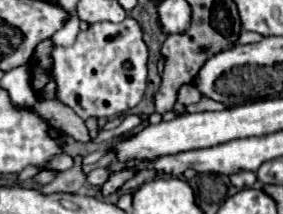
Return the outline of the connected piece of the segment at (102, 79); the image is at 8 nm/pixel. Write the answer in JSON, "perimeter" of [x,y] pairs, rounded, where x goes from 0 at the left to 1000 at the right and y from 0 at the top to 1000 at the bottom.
{"perimeter":[[[445,84],[431,112],[346,112],[318,140],[276,159],[269,196],[247,224],[198,215],[191,234],[191,364],[205,383],[205,467],[247,495],[290,561],[339,542],[339,551],[403,551],[410,533],[438,533],[466,514],[509,449],[516,421],[516,355],[523,355],[523,224],[502,187],[502,150],[488,103]]]}

